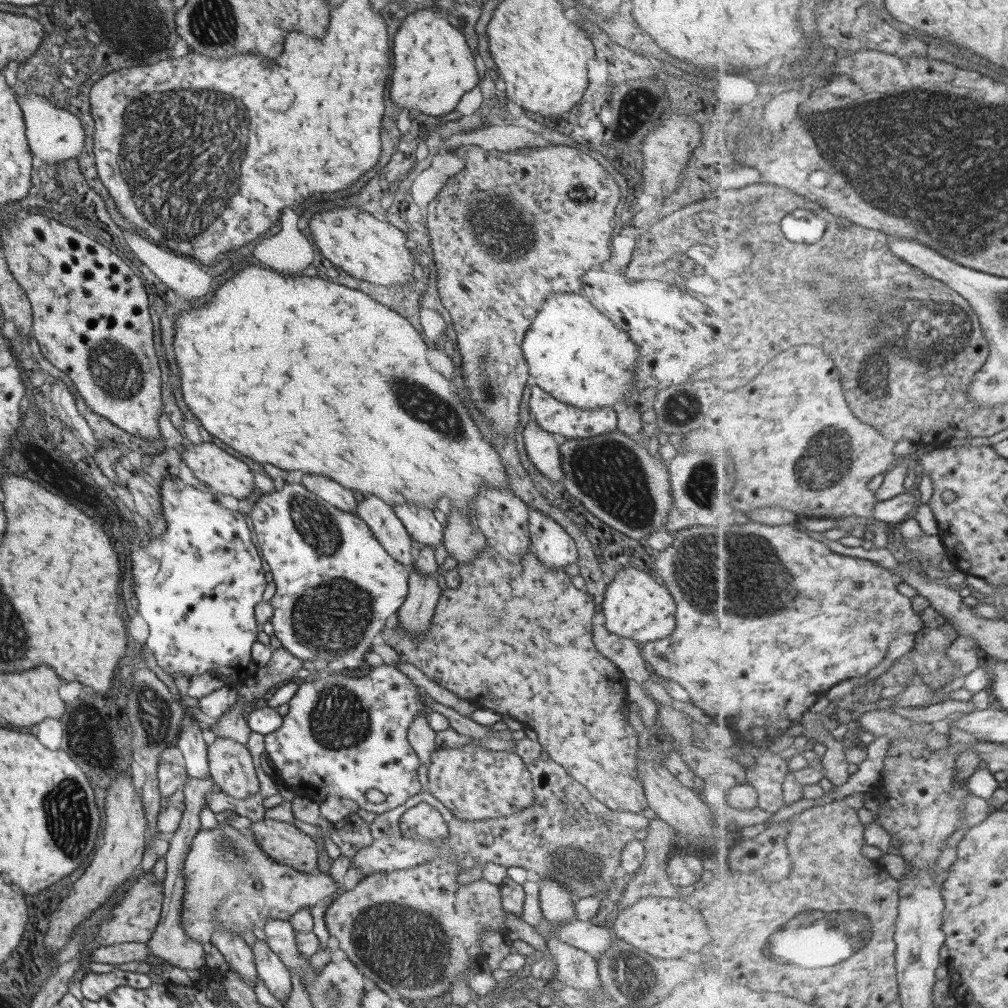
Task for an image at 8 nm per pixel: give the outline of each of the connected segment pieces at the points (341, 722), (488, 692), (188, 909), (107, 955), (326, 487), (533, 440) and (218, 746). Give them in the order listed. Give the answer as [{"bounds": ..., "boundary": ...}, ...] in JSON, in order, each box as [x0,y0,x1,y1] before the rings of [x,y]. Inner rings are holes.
[{"bounds":[263,664,424,815],"boundary":[[[382,664],[381,666],[377,666],[377,668],[373,668],[373,670],[369,670],[369,672],[363,674],[363,676],[357,676],[357,678],[355,678],[355,676],[349,678],[341,674],[321,674],[321,676],[319,676],[317,680],[313,680],[313,682],[299,682],[299,688],[297,688],[297,691],[287,704],[289,705],[289,711],[282,717],[281,726],[277,728],[277,731],[265,735],[263,740],[264,753],[271,761],[273,768],[273,773],[271,774],[272,779],[284,782],[285,787],[289,788],[307,788],[307,786],[311,786],[313,790],[319,790],[319,788],[321,788],[321,790],[329,790],[329,793],[325,792],[325,794],[323,794],[323,798],[327,798],[327,794],[329,794],[351,799],[351,801],[357,803],[359,809],[374,812],[377,815],[396,808],[397,806],[405,807],[409,798],[422,791],[421,784],[417,781],[417,768],[419,768],[420,760],[408,743],[406,733],[409,729],[409,725],[411,725],[411,721],[421,713],[424,707],[421,706],[417,687],[412,684],[412,681],[409,680],[405,674],[399,672],[395,667]],[[371,789],[381,792],[383,796],[385,796],[385,800],[380,804],[367,802],[365,793]]]},{"bounds":[381,544,645,813],"boundary":[[[486,544],[473,560],[457,565],[456,570],[460,576],[459,586],[446,587],[440,591],[426,634],[416,636],[406,634],[398,626],[384,626],[381,634],[385,638],[385,644],[395,650],[399,660],[413,665],[440,688],[474,707],[489,708],[499,715],[507,715],[528,726],[537,735],[537,742],[549,759],[560,764],[569,776],[606,808],[635,813],[645,810],[642,782],[636,769],[637,733],[629,726],[624,712],[625,704],[628,704],[625,695],[626,680],[611,661],[595,651],[591,626],[595,604],[592,598],[586,592],[575,589],[570,578],[561,569],[546,568],[536,559],[529,546],[522,559],[512,564]],[[485,580],[491,584],[485,584],[485,588],[491,590],[491,608],[501,608],[501,614],[507,616],[481,616],[481,610],[467,610],[467,604],[481,606]],[[497,584],[499,590],[505,594],[501,596],[503,600],[495,600]]]},{"bounds":[180,821,338,945],"boundary":[[[225,821],[216,822],[212,830],[200,829],[193,835],[183,861],[185,884],[180,900],[180,925],[187,937],[203,945],[209,943],[216,924],[238,936],[253,926],[263,928],[266,918],[288,922],[300,908],[311,909],[321,898],[338,890],[329,875],[297,872],[258,851],[248,828],[235,829]]]},{"bounds":[91,943,150,964],"boundary":[[[122,943],[101,946],[91,952],[91,962],[103,964],[121,964],[123,962],[143,961],[150,955],[147,943]]]},{"bounds":[301,474,358,513],"boundary":[[[303,474],[301,484],[322,498],[327,504],[348,512],[354,513],[358,496],[355,492],[349,492],[345,488],[341,488],[339,484],[327,480],[325,476],[311,476],[311,474]]]},{"bounds":[522,414,564,480],"boundary":[[[531,414],[522,434],[527,458],[536,470],[543,476],[547,476],[549,480],[561,480],[564,474],[560,466],[561,460],[559,460],[558,437],[541,430]]]},{"bounds":[207,738,259,799],"boundary":[[[215,738],[207,747],[208,772],[221,793],[233,799],[257,795],[259,784],[255,777],[256,760],[246,746],[229,738]]]}]

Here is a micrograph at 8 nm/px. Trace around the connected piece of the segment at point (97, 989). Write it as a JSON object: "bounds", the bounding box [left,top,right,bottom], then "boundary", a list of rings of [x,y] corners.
{"bounds":[79,968,151,1002],"boundary":[[[117,968],[107,973],[87,972],[79,982],[82,995],[91,1002],[97,1002],[117,987],[147,988],[151,983],[145,973],[129,974],[129,972]]]}

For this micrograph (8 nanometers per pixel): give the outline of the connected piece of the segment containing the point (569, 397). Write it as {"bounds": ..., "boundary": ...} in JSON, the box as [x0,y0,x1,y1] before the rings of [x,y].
{"bounds":[520,293,638,410],"boundary":[[[579,293],[550,295],[520,343],[533,384],[555,400],[585,410],[628,406],[638,346]]]}

